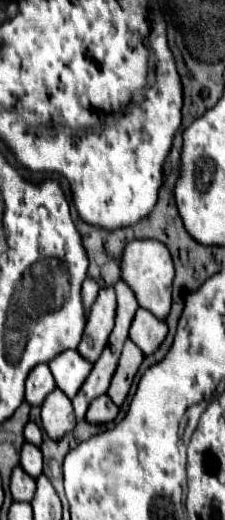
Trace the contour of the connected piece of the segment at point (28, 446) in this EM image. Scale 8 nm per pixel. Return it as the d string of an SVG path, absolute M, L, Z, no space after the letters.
M24 443L20 465L24 467L24 471L28 475L38 477L42 473L42 453L40 453L40 449L36 445L32 445L32 443Z

